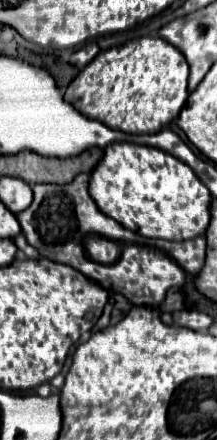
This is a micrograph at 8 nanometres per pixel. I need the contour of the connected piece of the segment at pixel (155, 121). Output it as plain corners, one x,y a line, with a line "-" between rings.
137,38
123,46
99,52
97,58
69,84
65,100
87,118
129,134
153,134
179,116
187,92
189,64
163,38

